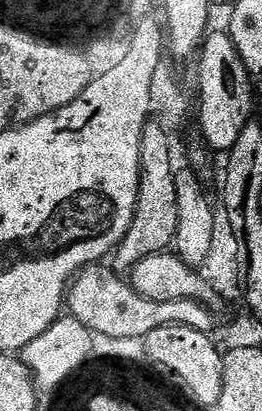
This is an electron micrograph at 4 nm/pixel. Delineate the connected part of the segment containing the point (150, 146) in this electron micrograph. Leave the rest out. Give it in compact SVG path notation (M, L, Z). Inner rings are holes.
M157 120L146 123L141 138L140 195L137 198L136 215L127 236L121 241L111 258L114 273L125 276L132 273L134 266L148 256L168 251L176 241L179 222L179 208L175 188L174 172L171 168L169 148L170 133Z

